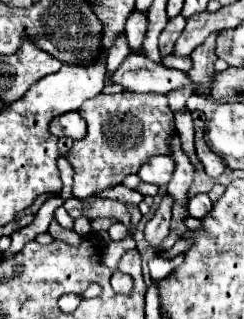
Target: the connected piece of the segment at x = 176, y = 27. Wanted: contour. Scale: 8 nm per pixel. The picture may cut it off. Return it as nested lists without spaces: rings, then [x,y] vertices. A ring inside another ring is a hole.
[[[182,16],[168,20],[166,28],[160,34],[160,56],[168,56],[172,52],[172,46],[176,42],[176,38],[180,36],[180,32],[184,30],[184,26],[186,26],[186,20]]]

